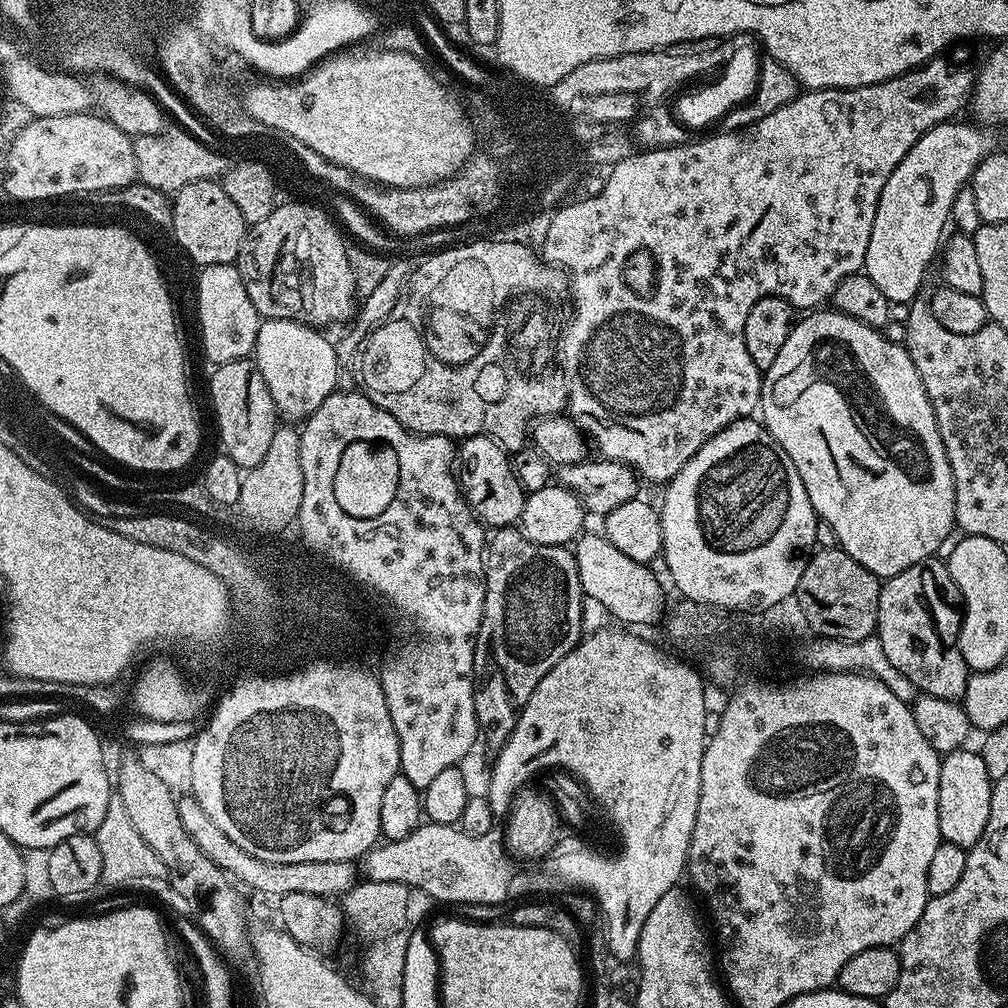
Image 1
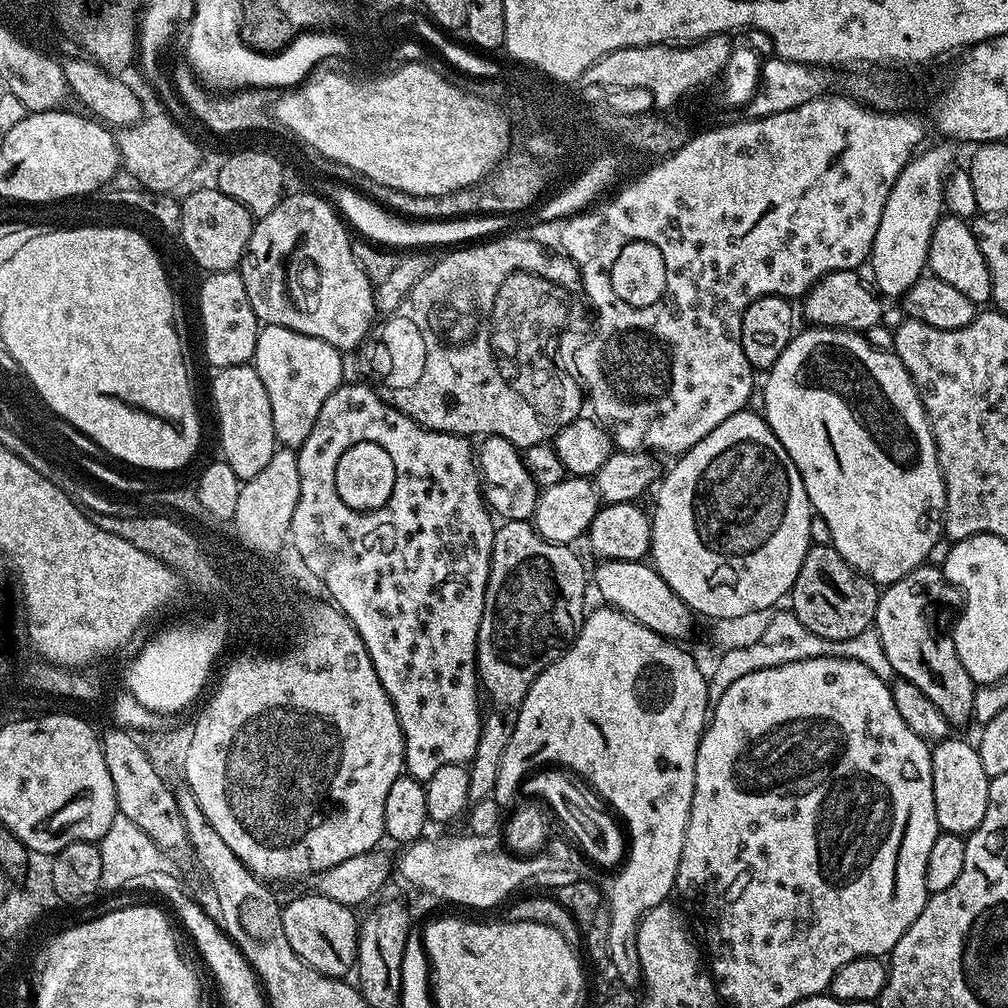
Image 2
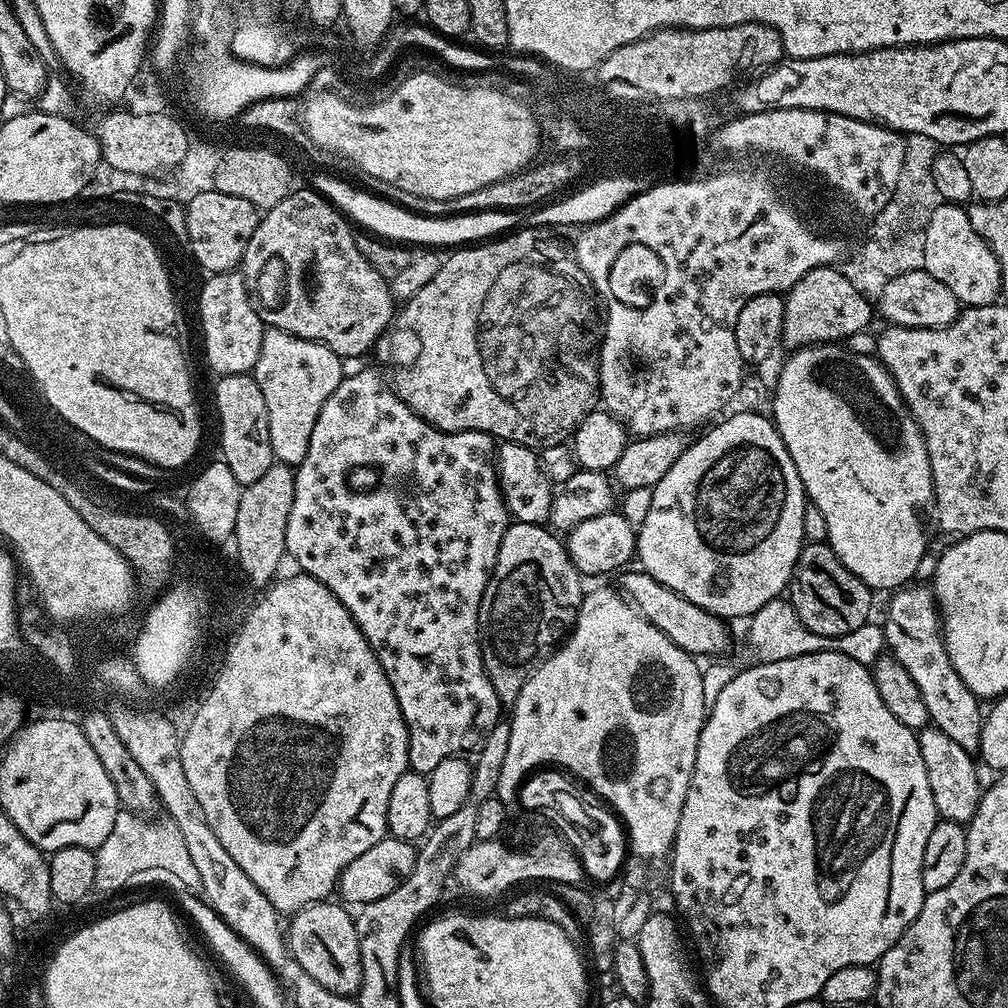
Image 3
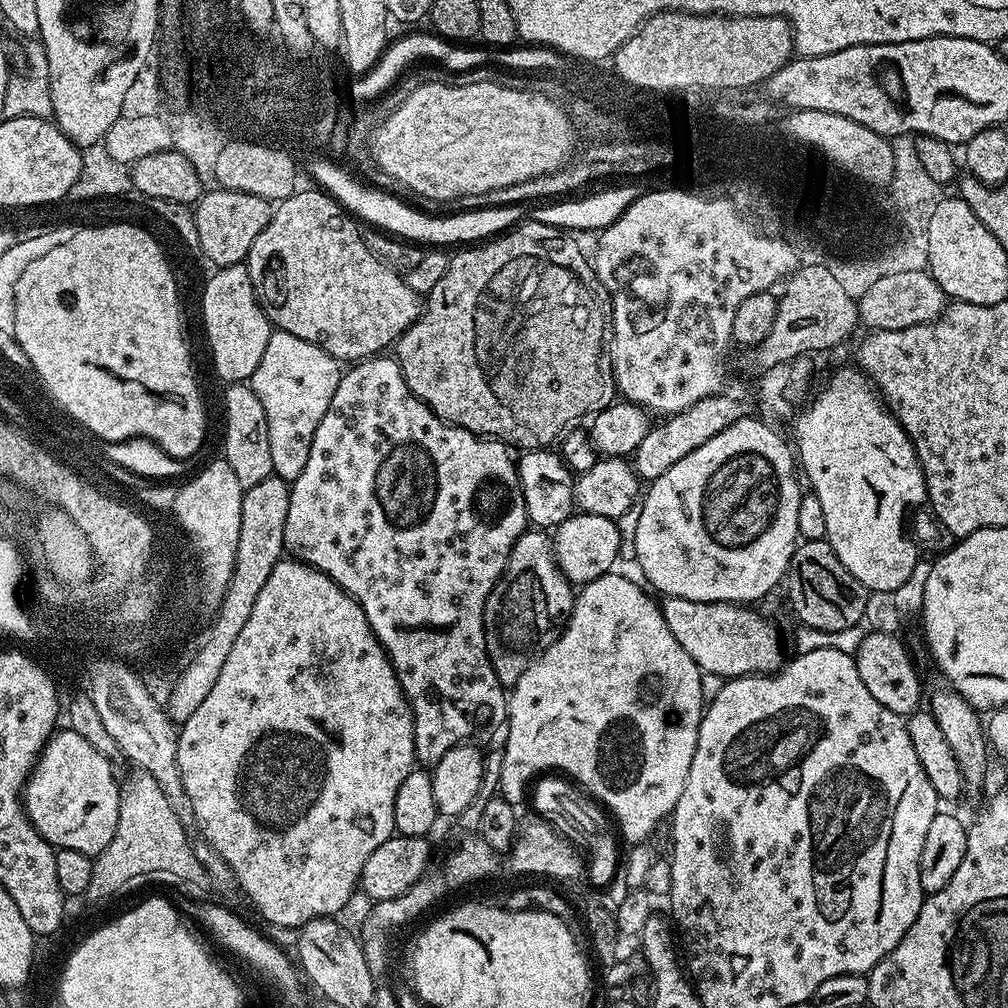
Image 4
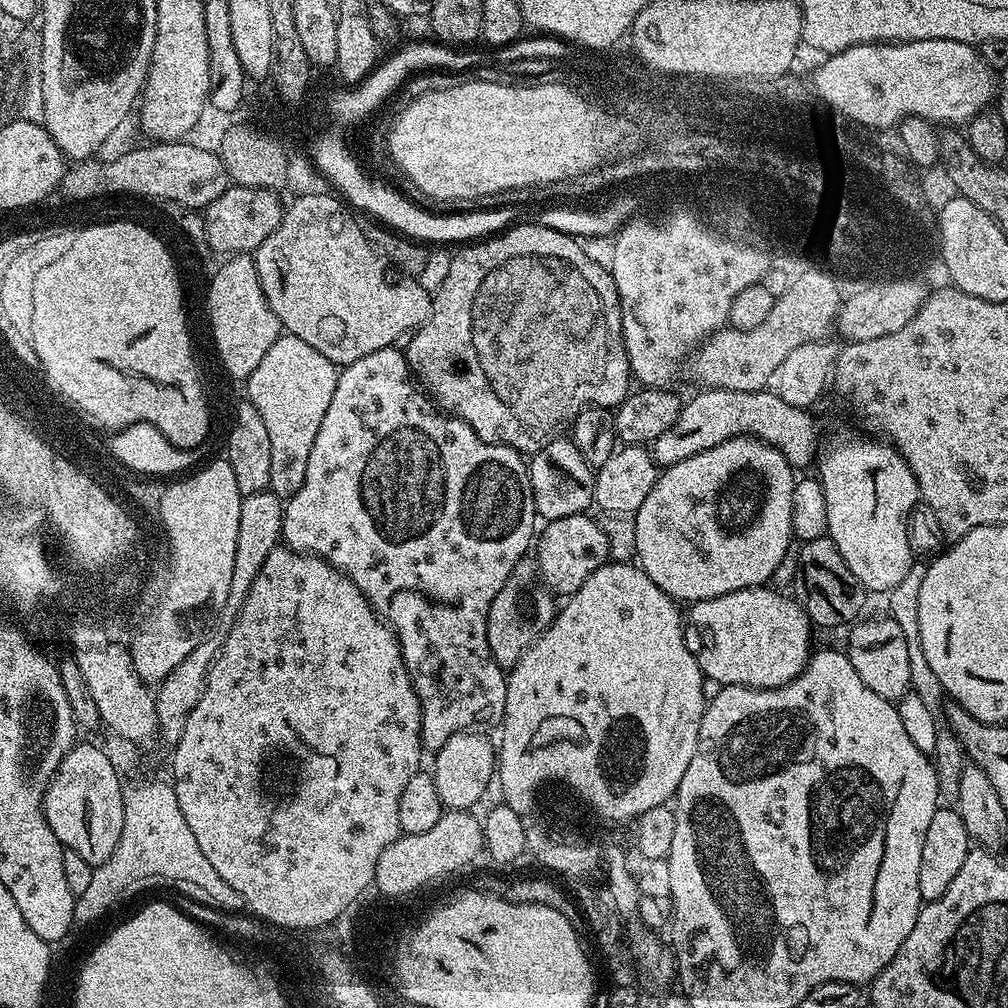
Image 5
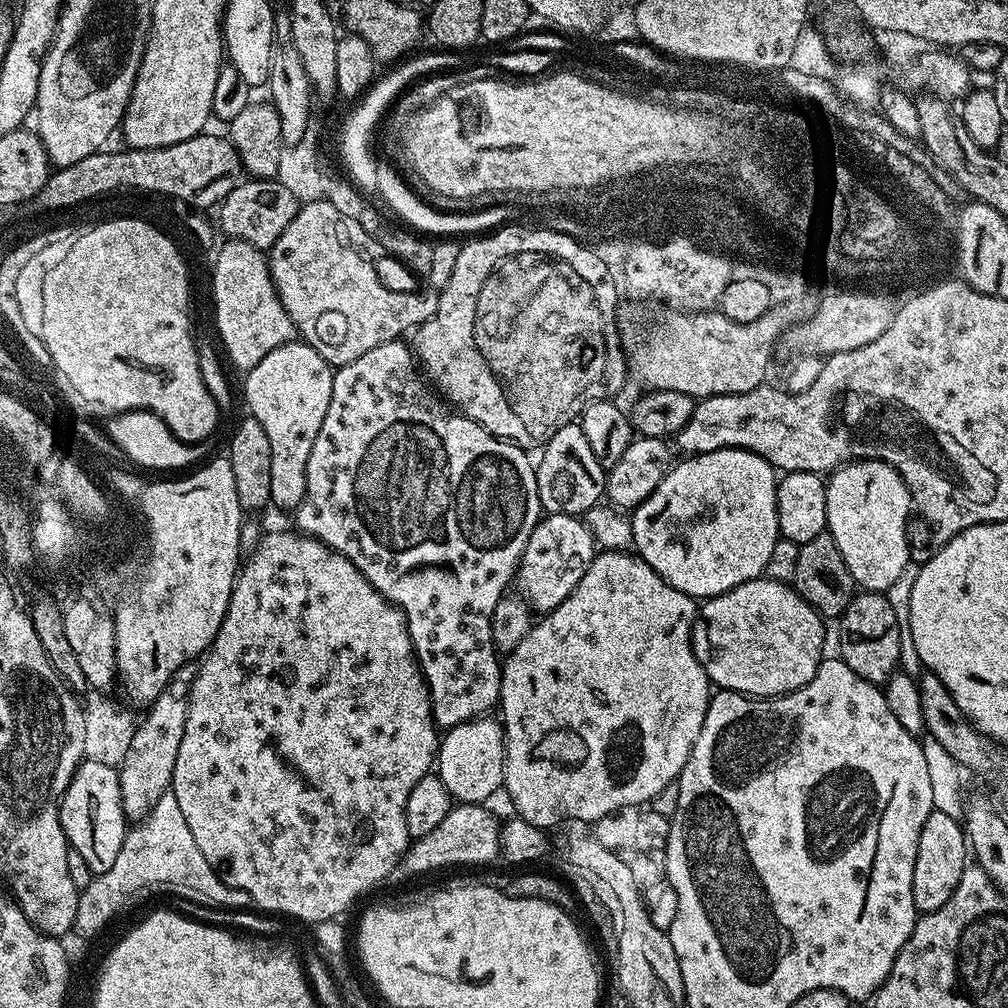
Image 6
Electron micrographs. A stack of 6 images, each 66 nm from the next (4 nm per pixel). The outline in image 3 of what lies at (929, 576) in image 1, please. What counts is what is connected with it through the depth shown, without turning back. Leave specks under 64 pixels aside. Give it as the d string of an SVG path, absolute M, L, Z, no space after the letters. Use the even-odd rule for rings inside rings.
M912 582L895 589L891 596L888 613L882 619L887 651L902 665L906 674L914 678L914 686L918 686L918 694L922 694L922 702L926 702L931 727L940 728L942 734L958 742L962 750L979 753L984 725L981 701L968 689L966 682L962 682L958 670L954 670L950 662L950 654L946 654L936 593L923 583Z

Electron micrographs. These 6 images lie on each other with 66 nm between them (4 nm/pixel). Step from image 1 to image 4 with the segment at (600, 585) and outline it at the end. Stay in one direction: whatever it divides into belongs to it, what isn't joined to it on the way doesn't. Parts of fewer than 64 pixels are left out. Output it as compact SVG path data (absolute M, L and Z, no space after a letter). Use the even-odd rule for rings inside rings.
M677 596L663 601L662 611L670 634L678 638L682 650L694 658L701 673L709 672L723 678L759 676L780 671L785 663L784 648L776 628L752 606L694 602Z

